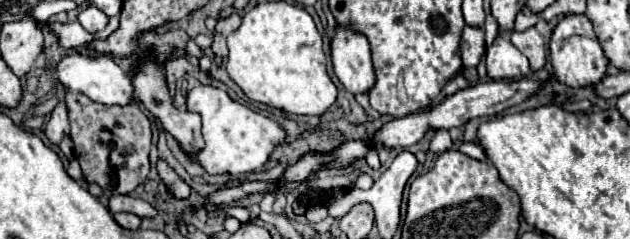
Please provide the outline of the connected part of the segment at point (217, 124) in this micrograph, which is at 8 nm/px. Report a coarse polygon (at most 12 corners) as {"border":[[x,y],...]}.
{"border":[[223,89],[203,95],[205,149],[213,175],[251,173],[283,143],[283,131]]}

